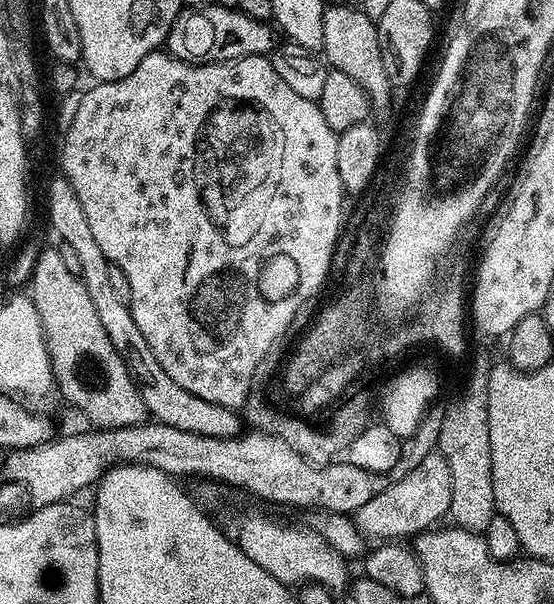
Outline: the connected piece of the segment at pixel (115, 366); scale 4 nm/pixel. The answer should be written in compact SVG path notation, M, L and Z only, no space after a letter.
M55 246L44 247L37 264L33 268L29 281L29 295L37 314L41 318L43 337L47 343L47 353L51 359L51 372L55 375L55 387L58 395L63 395L81 415L92 420L96 429L128 428L134 424L144 423L149 413L139 393L135 379L129 374L127 361L121 358L117 346L109 342L109 334L105 334L105 326L101 326L101 318L97 318L97 309L85 290L83 281L76 273L64 265L61 254Z

